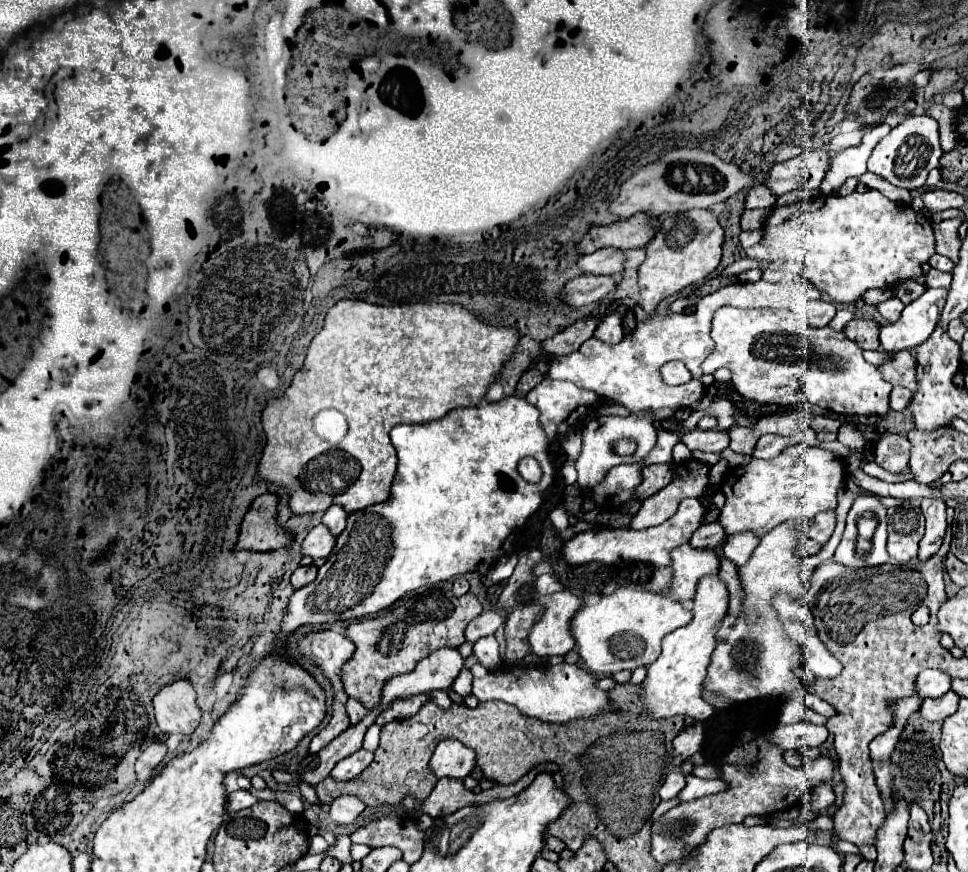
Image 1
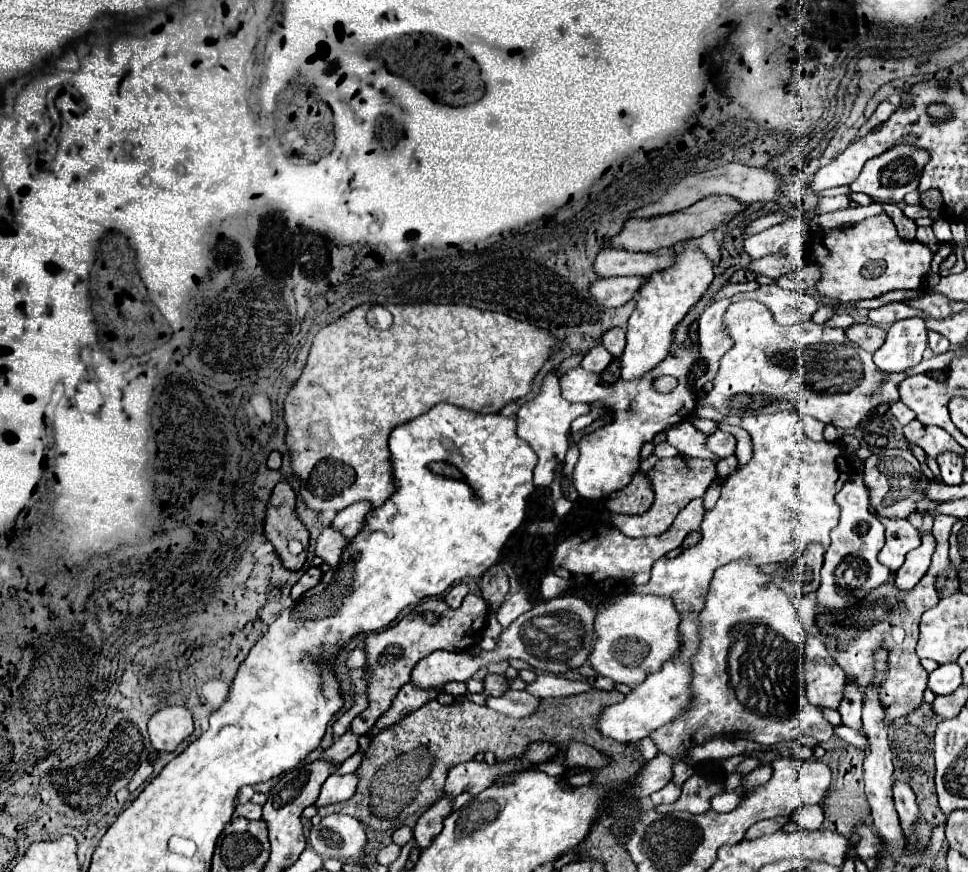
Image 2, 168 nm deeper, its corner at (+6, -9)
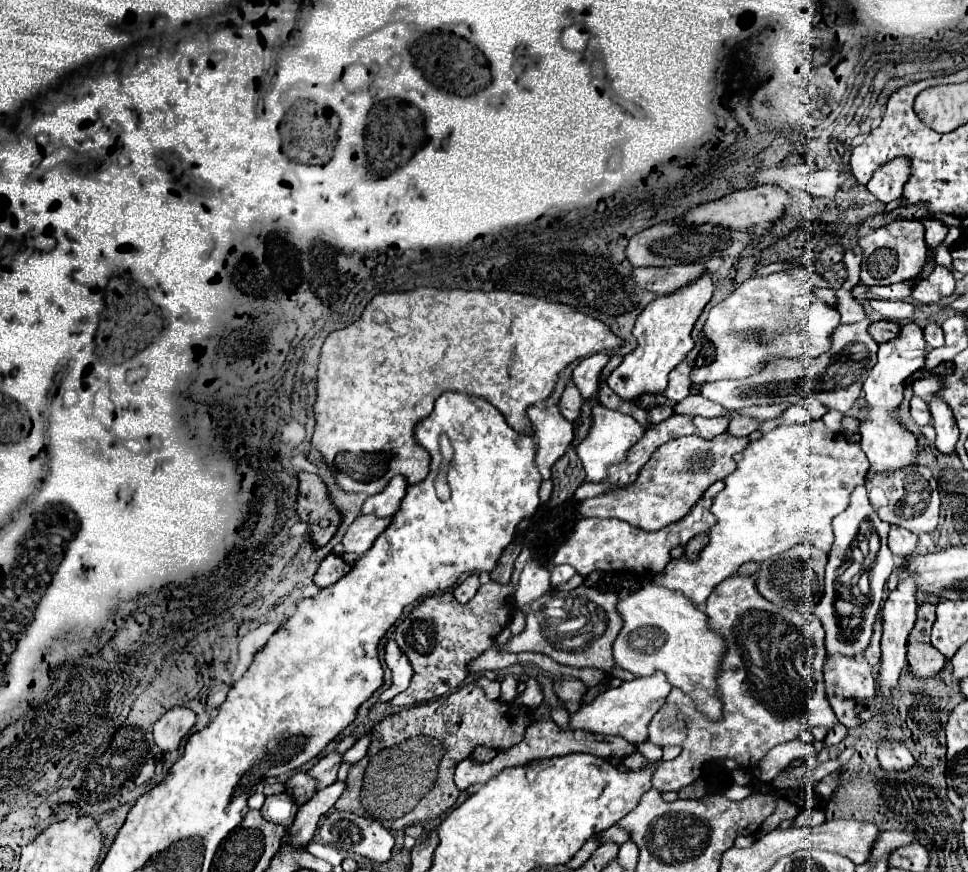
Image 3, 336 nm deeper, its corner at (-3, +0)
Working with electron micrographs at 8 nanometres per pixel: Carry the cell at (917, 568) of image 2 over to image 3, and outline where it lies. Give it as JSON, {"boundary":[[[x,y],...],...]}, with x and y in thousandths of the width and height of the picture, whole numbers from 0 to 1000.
{"boundary":[[[937,663],[933,665],[927,677],[923,677],[918,681],[918,686],[914,688],[912,693],[912,732],[910,732],[910,761],[908,761],[908,784],[910,784],[910,791],[912,791],[912,798],[914,798],[914,807],[918,807],[920,803],[920,789],[927,787],[927,780],[929,780],[929,773],[931,768],[935,766],[935,759],[937,759],[937,732],[939,732],[939,725],[943,722],[943,716],[945,716],[945,702],[947,702],[947,693],[945,693],[945,679],[947,674],[945,672],[945,663]]]}

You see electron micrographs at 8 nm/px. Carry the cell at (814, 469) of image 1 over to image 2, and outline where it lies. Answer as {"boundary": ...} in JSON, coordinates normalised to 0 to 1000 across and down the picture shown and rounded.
{"boundary":[[[818,469],[804,471],[798,476],[781,476],[781,478],[760,478],[760,476],[752,478],[756,487],[762,487],[775,497],[777,515],[779,515],[777,526],[746,554],[746,565],[740,581],[736,586],[729,586],[727,591],[725,618],[721,620],[721,625],[705,632],[696,641],[690,639],[680,641],[674,650],[674,664],[667,671],[657,673],[655,675],[657,680],[690,685],[696,689],[700,703],[725,701],[727,685],[731,682],[731,671],[736,666],[736,657],[742,650],[767,639],[773,639],[781,648],[810,643],[820,632],[831,630],[839,620],[849,623],[851,627],[857,625],[857,609],[860,604],[864,604],[868,588],[862,570],[872,558],[872,554],[880,547],[880,538],[868,510],[855,506],[849,508],[837,506],[829,494],[826,478],[829,476]]]}

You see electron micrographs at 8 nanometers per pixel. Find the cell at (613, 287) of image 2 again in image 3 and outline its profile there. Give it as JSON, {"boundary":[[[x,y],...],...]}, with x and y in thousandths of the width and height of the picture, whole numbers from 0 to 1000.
{"boundary":[[[704,303],[691,307],[656,307],[654,319],[662,330],[687,339],[714,326],[716,319],[722,319],[728,312],[730,307],[726,303]]]}

